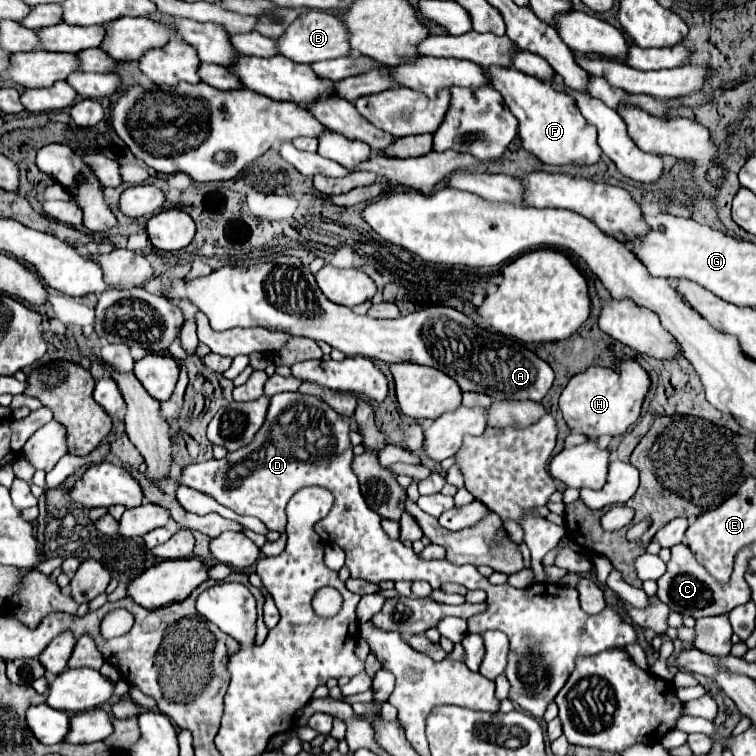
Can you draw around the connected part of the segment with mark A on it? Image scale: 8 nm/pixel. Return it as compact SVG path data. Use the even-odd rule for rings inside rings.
M276 256L270 262L256 264L250 268L232 268L224 266L220 270L214 270L210 276L196 278L192 282L176 280L172 286L172 298L180 300L186 298L194 302L208 318L214 330L228 330L228 328L252 328L252 326L264 326L270 330L288 332L292 336L304 336L312 340L322 340L330 344L332 348L344 352L346 356L366 356L376 358L388 364L394 362L414 362L422 366L432 366L436 370L442 370L450 378L454 378L462 392L480 392L488 394L494 400L532 400L532 398L544 398L554 382L552 368L540 360L534 352L524 348L518 340L500 336L496 332L478 328L476 324L468 324L468 316L456 312L448 306L428 306L418 312L412 312L408 316L400 316L396 320L376 320L360 314L354 314L350 308L344 308L340 304L330 302L318 288L314 274L294 256Z

